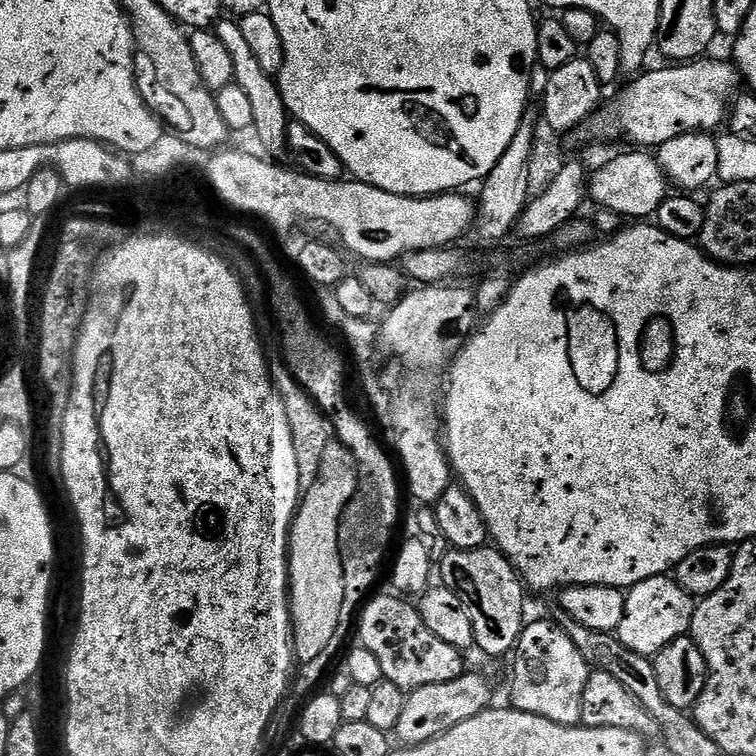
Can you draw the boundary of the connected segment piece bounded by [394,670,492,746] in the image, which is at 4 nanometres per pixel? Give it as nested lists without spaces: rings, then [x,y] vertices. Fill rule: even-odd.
[[[472,670],[465,671],[464,675],[454,678],[450,682],[442,682],[434,686],[422,686],[416,688],[406,695],[406,707],[402,710],[400,721],[396,727],[394,736],[395,739],[400,739],[399,743],[404,746],[413,744],[425,744],[434,738],[443,736],[449,732],[454,726],[458,726],[462,722],[466,722],[470,718],[474,718],[478,714],[489,711],[492,700],[492,684],[484,676],[479,676],[478,673]]]

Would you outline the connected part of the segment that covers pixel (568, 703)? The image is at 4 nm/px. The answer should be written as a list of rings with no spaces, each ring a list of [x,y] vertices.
[[[536,620],[525,623],[524,631],[514,649],[516,661],[512,664],[512,701],[511,707],[518,712],[534,714],[550,722],[558,722],[567,728],[575,728],[582,718],[582,694],[586,690],[590,666],[574,642],[561,630],[559,623]]]

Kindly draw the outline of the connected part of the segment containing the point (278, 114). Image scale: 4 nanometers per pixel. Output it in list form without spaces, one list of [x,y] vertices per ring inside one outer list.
[[[221,19],[214,30],[218,38],[222,38],[230,58],[234,58],[234,74],[236,75],[234,83],[242,86],[242,90],[246,90],[246,98],[250,101],[254,113],[252,123],[254,133],[256,132],[257,138],[264,143],[265,150],[263,151],[273,161],[280,162],[280,159],[288,152],[288,125],[290,123],[288,108],[280,93],[280,85],[273,77],[266,74],[266,70],[262,70],[262,66],[258,66],[258,61],[255,60],[254,53],[251,52],[250,45],[246,43],[246,38],[242,35],[240,25],[235,19]]]

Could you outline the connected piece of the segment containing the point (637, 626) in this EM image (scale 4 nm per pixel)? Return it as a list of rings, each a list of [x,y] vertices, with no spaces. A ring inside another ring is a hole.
[[[671,575],[655,576],[638,582],[627,589],[624,601],[626,610],[614,635],[620,639],[622,646],[634,650],[634,654],[654,658],[663,648],[670,646],[670,642],[691,633],[697,601]]]

